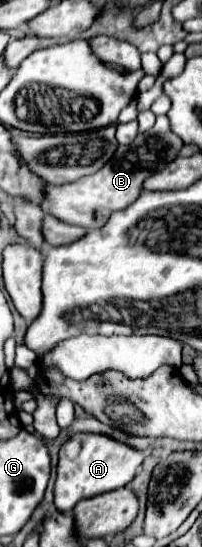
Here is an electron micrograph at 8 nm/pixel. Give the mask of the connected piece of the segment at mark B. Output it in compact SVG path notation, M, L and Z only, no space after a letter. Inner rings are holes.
M158 116L150 132L136 136L136 140L130 146L118 146L118 150L114 152L110 162L102 166L102 170L86 178L80 178L78 182L70 182L62 186L50 184L42 188L44 198L40 202L40 208L46 214L54 214L54 218L66 224L74 224L82 228L98 228L108 220L110 212L122 210L128 204L132 204L142 194L142 182L150 174L162 170L168 162L172 162L176 158L176 152L182 148L182 144L184 142L170 130L168 116Z

